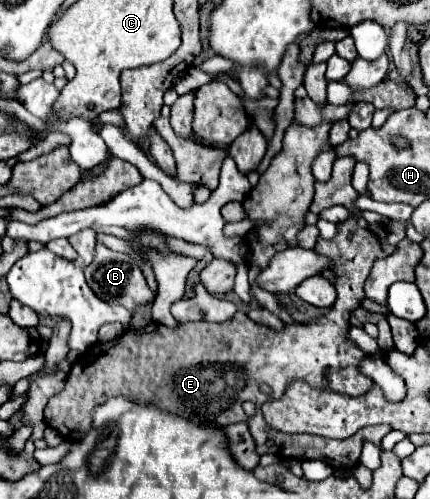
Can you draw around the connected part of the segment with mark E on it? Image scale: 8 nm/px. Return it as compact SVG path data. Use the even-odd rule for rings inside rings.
M351 215L339 223L339 233L333 239L319 239L315 249L341 261L341 265L333 269L337 273L335 289L339 291L339 299L325 317L307 325L287 325L281 333L253 323L245 313L237 313L233 321L221 325L189 321L167 327L151 321L143 329L129 329L111 343L111 349L103 351L103 345L97 343L73 363L63 391L53 395L45 405L45 423L65 441L77 443L93 429L93 409L103 405L109 397L123 397L213 429L247 421L257 455L273 453L301 461L319 459L335 469L355 467L359 463L361 443L373 441L379 445L381 437L391 431L389 425L365 427L347 439L325 439L321 435L285 435L269 429L261 415L261 405L269 397L281 397L295 381L349 397L363 395L371 385L371 379L357 371L357 361L363 359L365 353L347 341L347 329L349 313L359 307L359 301L365 297L363 283L369 277L371 265L379 257L393 253L393 247L387 243L387 229L383 225L369 225L363 217ZM261 383L271 387L271 395L259 389ZM243 401L257 405L253 419L245 417L241 409Z

